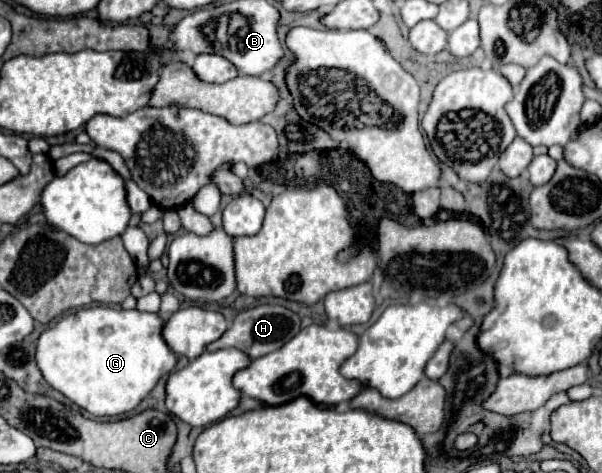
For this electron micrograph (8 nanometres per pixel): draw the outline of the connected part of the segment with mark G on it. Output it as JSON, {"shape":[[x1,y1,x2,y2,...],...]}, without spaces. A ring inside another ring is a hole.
{"shape":[[107,305,83,307,67,317,59,319,51,329,43,331,37,341,37,365,45,381,61,391,75,405,83,407,95,417,115,417,133,411,157,385,157,381,169,375,177,363,177,355,165,343,161,329,165,321,159,313,143,313,137,309,115,309]]}

